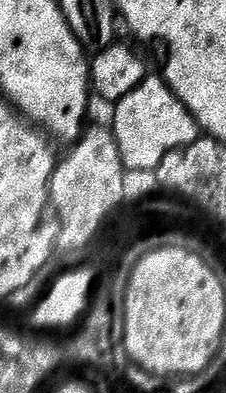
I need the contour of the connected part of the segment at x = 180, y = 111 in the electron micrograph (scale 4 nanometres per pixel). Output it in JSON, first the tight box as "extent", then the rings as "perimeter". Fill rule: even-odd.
{"extent":[110,74,201,170],"perimeter":[[[159,74],[145,76],[133,92],[126,94],[126,98],[115,101],[114,108],[116,113],[112,116],[110,127],[127,170],[154,170],[166,154],[201,139],[200,125]]]}

